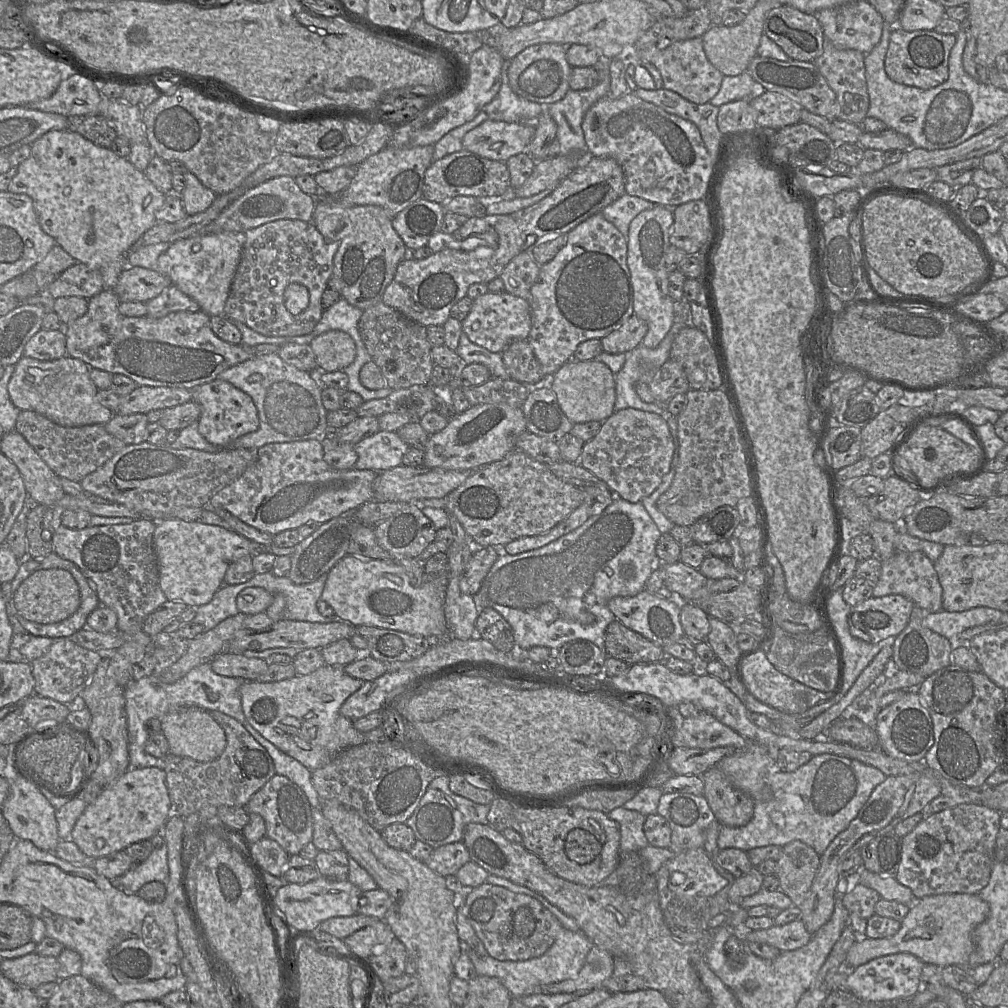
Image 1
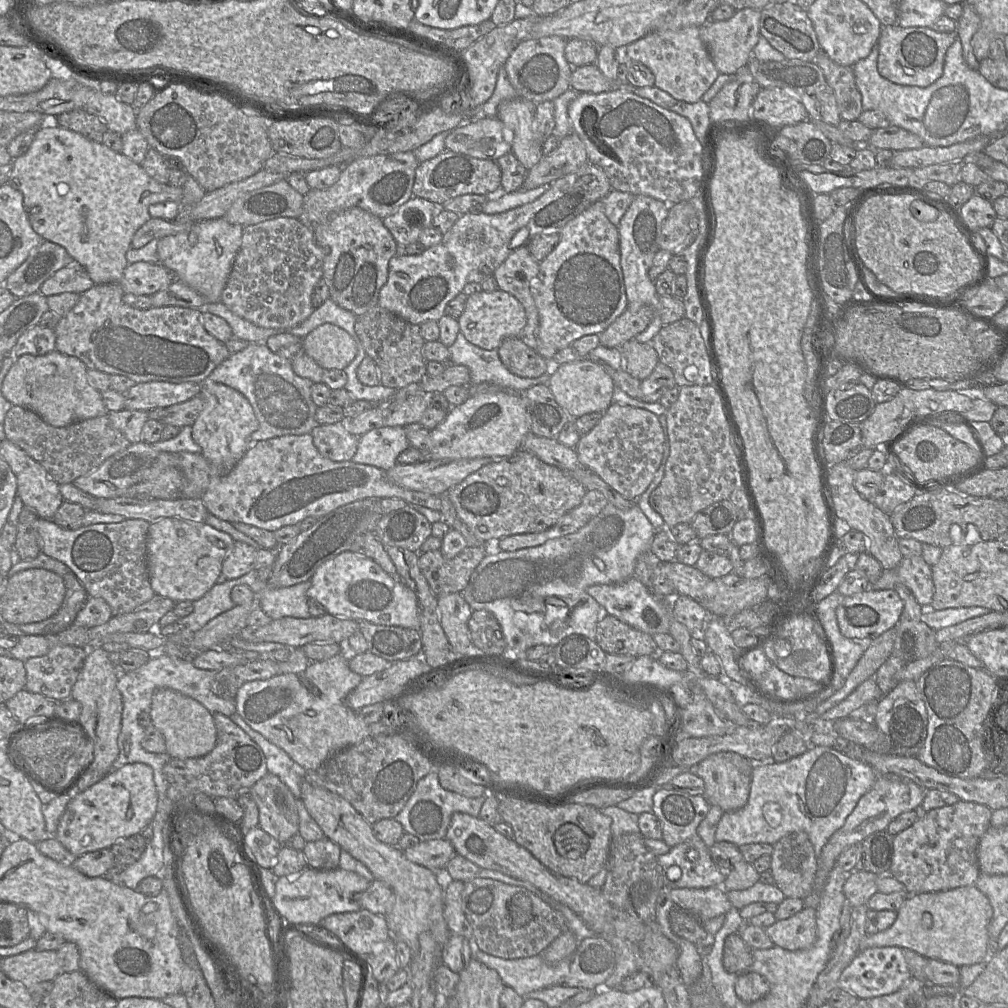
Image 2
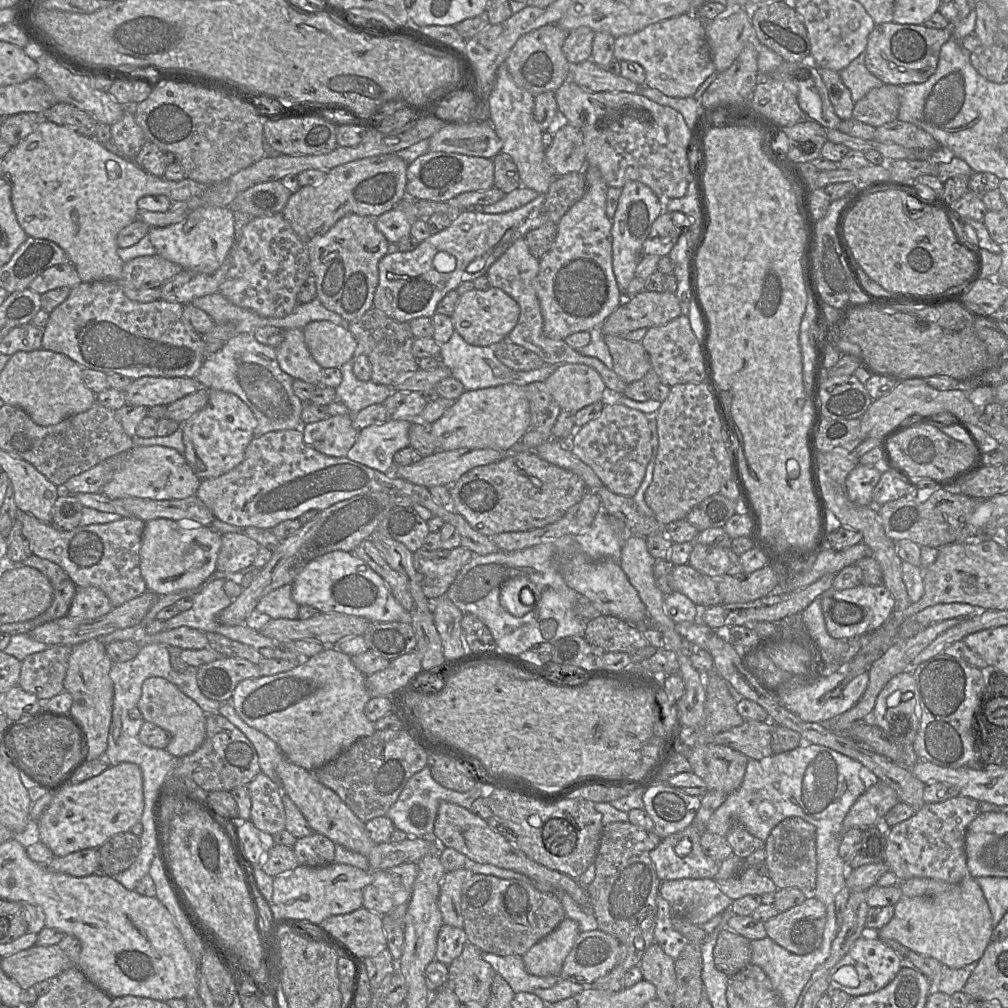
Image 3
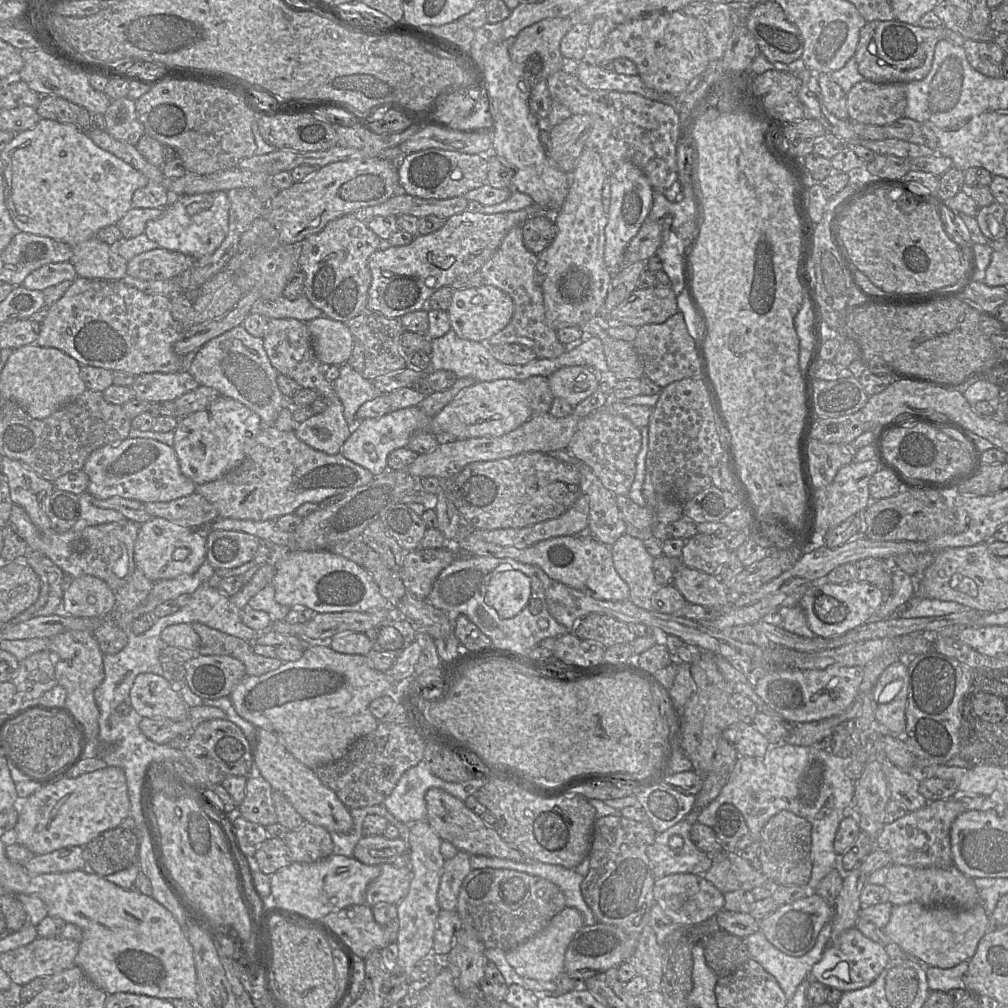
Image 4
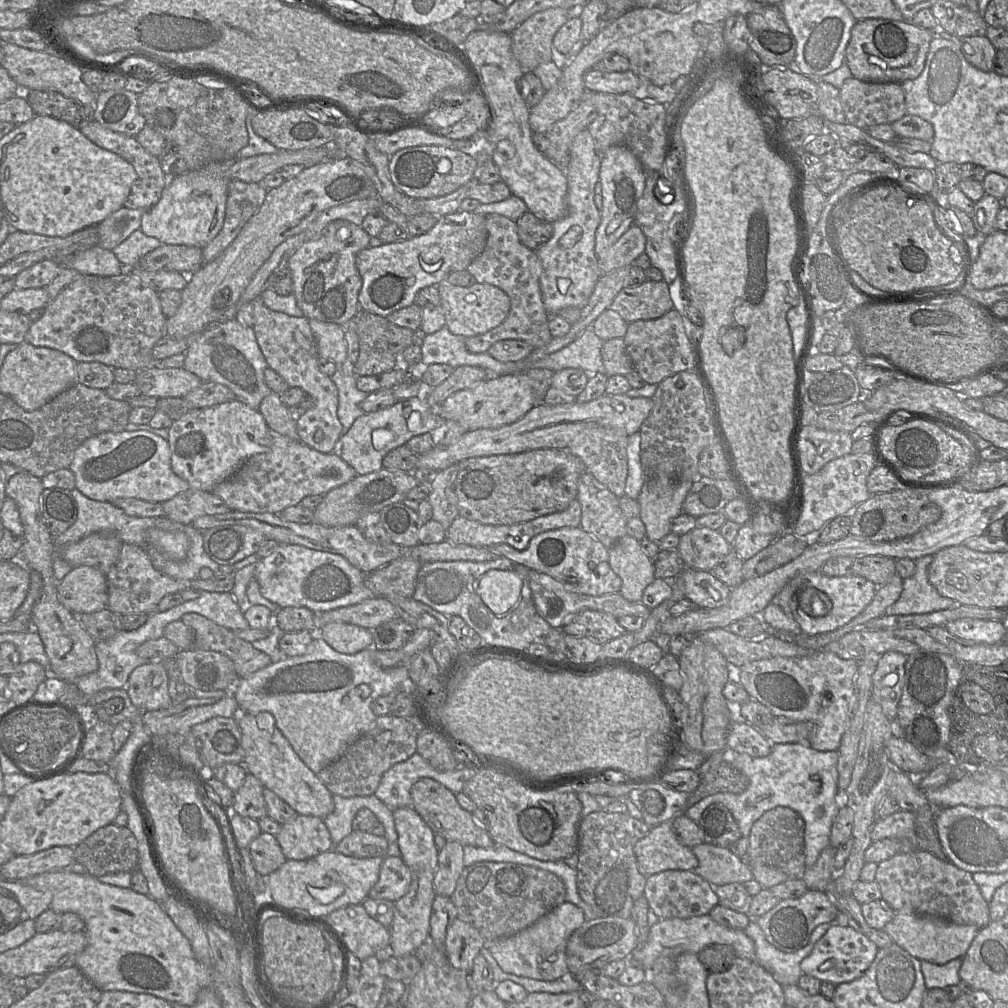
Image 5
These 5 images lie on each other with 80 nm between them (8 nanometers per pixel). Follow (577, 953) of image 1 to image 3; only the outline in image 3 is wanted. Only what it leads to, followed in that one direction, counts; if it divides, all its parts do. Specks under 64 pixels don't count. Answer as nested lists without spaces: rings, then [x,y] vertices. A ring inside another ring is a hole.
[[[481,951],[481,958],[503,977],[514,993],[533,993],[536,989],[552,987],[560,980],[560,975],[535,976],[529,974],[524,968],[522,956],[501,956]]]

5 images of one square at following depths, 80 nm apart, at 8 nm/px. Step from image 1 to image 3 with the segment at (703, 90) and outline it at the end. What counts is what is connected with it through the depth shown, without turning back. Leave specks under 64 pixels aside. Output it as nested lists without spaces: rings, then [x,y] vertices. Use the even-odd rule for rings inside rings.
[[[685,13],[633,34],[615,38],[614,58],[632,61],[645,70],[645,86],[677,98],[693,97],[700,85],[716,71],[706,40],[705,21]]]

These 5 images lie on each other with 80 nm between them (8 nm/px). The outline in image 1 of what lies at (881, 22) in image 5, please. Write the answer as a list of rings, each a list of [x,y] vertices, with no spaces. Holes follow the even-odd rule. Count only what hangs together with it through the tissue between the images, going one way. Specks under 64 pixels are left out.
[[[895,27],[891,31],[884,67],[888,77],[899,84],[931,89],[944,83],[949,76],[949,56],[956,43],[956,35],[940,34],[934,30],[907,32]]]

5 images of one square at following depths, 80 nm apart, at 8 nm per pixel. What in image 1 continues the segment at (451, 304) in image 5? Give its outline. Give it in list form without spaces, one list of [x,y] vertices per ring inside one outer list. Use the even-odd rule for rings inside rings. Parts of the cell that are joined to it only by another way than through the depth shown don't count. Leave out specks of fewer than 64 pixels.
[[[487,292],[473,300],[472,307],[461,321],[469,340],[494,353],[501,353],[512,341],[527,340],[531,330],[531,309],[528,300],[504,292]]]

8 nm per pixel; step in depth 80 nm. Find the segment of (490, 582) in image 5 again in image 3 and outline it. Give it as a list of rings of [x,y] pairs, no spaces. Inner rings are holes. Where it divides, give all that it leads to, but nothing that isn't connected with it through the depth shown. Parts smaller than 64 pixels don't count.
[[[516,576],[503,583],[500,603],[504,609],[516,617],[533,610],[540,600],[541,592],[525,576]]]

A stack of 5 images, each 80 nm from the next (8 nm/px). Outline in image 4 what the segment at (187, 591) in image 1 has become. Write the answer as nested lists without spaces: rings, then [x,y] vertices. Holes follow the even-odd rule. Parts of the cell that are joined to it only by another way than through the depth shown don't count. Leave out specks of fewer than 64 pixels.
[[[152,518],[140,525],[134,546],[134,561],[149,580],[174,579],[182,574],[194,574],[207,560],[206,533],[190,529],[162,518]]]

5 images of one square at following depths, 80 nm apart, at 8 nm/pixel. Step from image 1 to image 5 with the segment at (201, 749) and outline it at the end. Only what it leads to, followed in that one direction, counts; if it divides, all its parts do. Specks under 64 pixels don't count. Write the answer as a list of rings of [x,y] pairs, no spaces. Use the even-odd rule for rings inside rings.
[[[147,662],[129,675],[125,689],[130,701],[142,711],[170,708],[169,678],[162,662]]]

